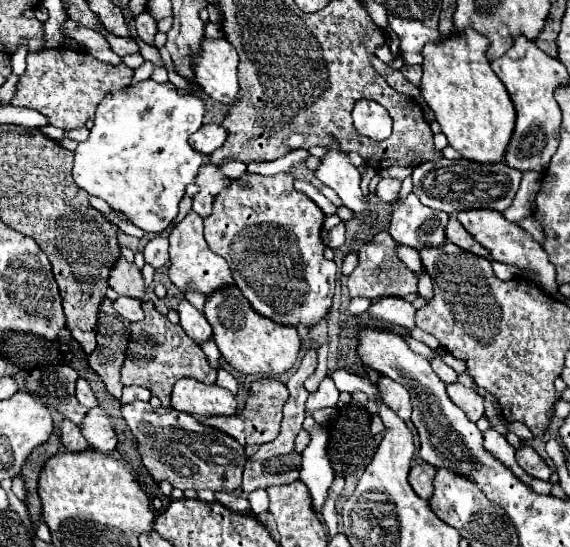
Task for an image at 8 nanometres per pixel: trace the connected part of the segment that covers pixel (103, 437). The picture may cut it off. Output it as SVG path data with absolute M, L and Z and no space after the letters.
M94 407L84 415L80 423L80 433L94 449L100 449L102 453L116 449L116 431L110 425L110 417L102 411L102 407Z

